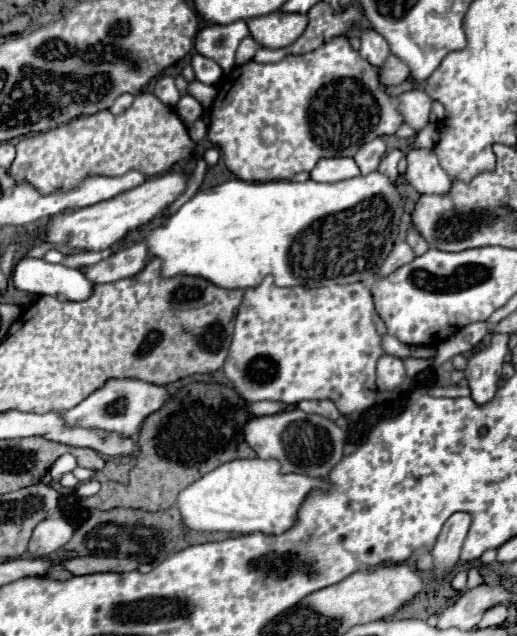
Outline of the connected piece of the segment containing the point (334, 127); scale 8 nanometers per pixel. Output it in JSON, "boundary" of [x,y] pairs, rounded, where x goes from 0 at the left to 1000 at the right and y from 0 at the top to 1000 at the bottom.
{"boundary":[[[646,58],[642,64],[627,68],[619,77],[603,80],[603,83],[588,83],[588,86],[573,86],[573,90],[549,90],[549,96],[538,99],[495,99],[484,96],[476,102],[453,105],[441,118],[429,121],[426,134],[422,134],[422,149],[414,156],[410,165],[410,178],[406,178],[406,200],[402,200],[402,219],[422,228],[433,241],[433,256],[437,263],[464,281],[472,285],[538,285],[538,281],[565,281],[573,272],[580,269],[603,269],[603,263],[623,250],[623,247],[685,247],[685,241],[712,222],[739,215],[739,212],[762,212],[770,206],[770,200],[781,193],[781,184],[770,171],[770,153],[766,149],[750,149],[747,137],[735,131],[735,112],[716,102],[712,96],[704,96],[704,90],[696,90],[692,80],[685,80],[673,68],[669,58]]]}

